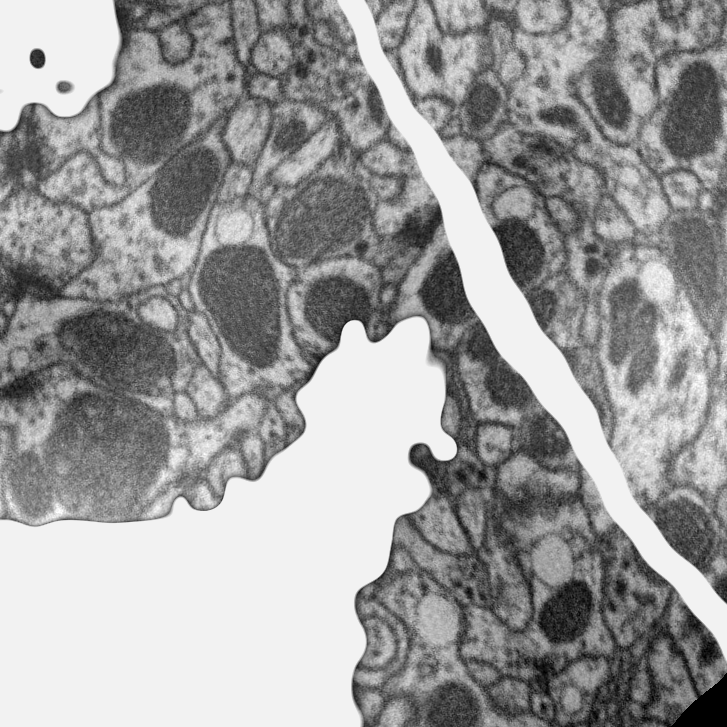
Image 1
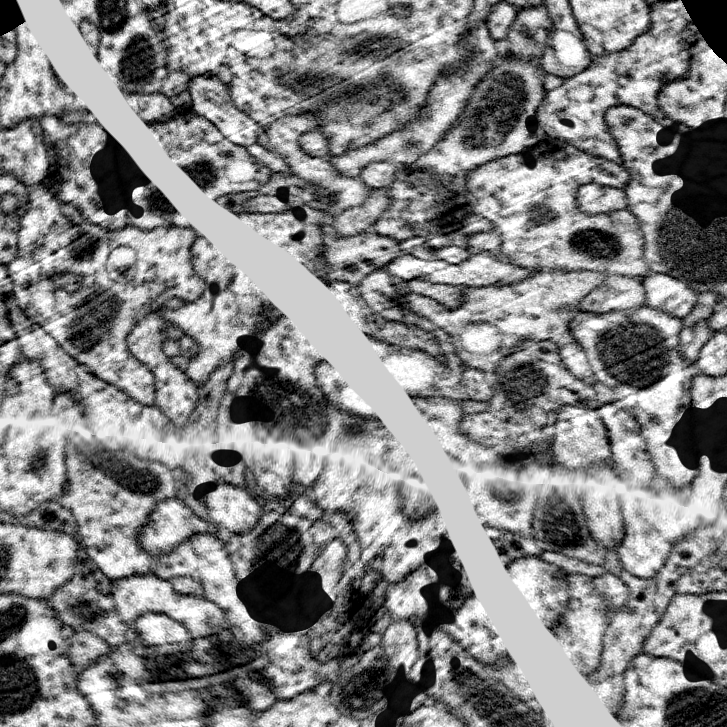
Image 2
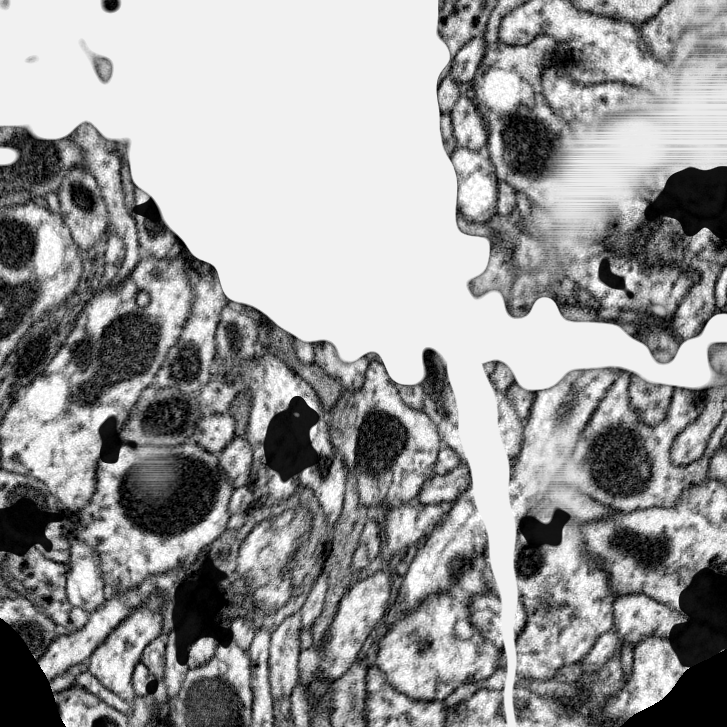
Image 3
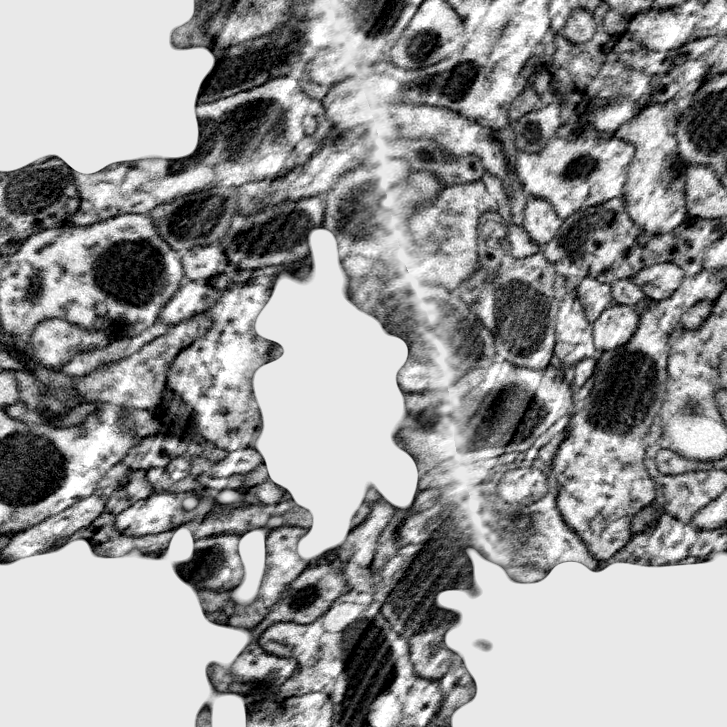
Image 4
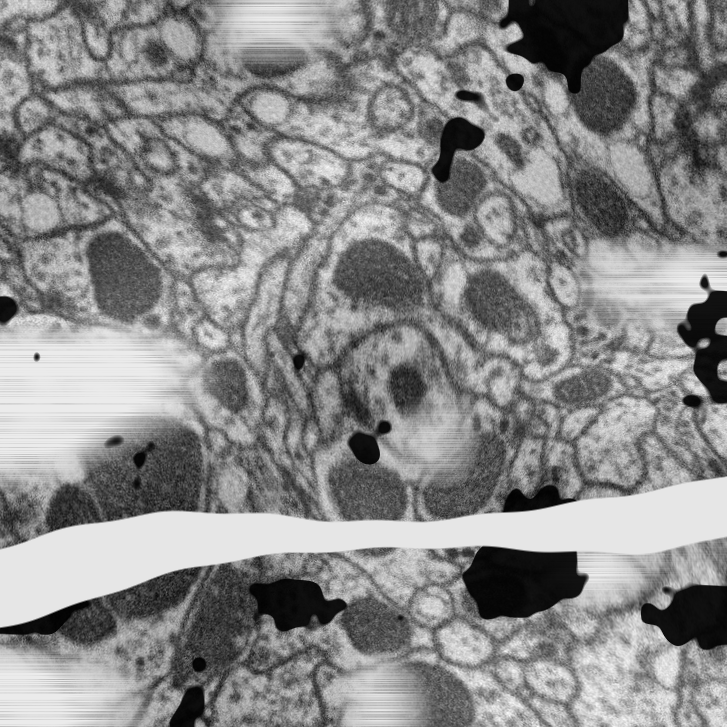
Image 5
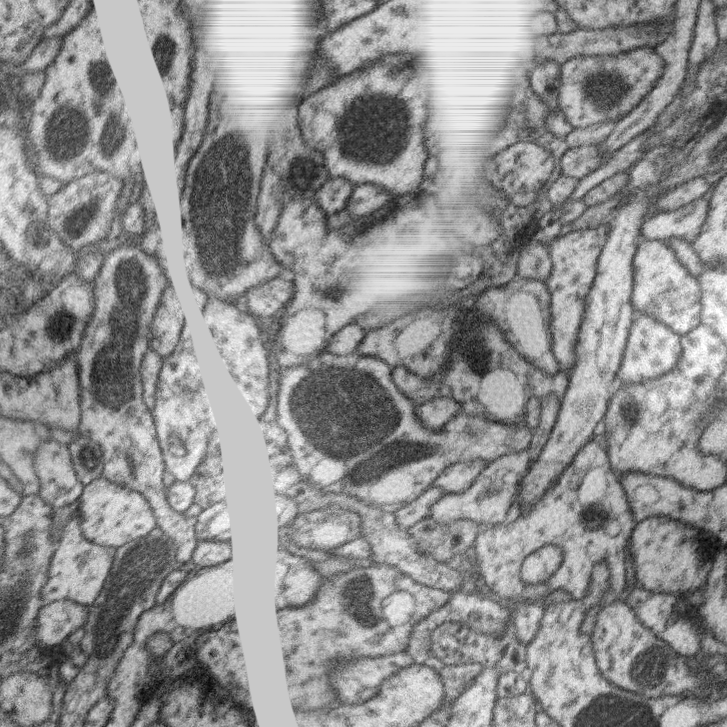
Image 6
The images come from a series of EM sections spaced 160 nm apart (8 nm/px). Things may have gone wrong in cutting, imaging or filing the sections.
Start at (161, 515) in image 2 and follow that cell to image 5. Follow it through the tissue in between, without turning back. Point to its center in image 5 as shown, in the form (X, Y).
(389, 112)

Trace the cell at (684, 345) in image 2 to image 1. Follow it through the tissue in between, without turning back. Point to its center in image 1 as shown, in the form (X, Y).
(354, 92)

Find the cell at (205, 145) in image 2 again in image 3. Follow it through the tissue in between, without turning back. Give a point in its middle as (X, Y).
(436, 653)

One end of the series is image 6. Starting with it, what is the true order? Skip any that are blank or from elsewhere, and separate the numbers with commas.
6, 3, 4, 1, 5, 2

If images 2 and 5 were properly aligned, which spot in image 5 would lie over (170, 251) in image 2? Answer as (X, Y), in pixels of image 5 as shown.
(171, 256)

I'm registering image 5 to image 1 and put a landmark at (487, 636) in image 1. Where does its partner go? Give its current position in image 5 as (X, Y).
(217, 98)

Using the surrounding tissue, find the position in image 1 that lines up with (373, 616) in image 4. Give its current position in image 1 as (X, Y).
(113, 517)

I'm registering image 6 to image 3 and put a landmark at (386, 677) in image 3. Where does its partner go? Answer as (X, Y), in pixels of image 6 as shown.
(646, 244)

